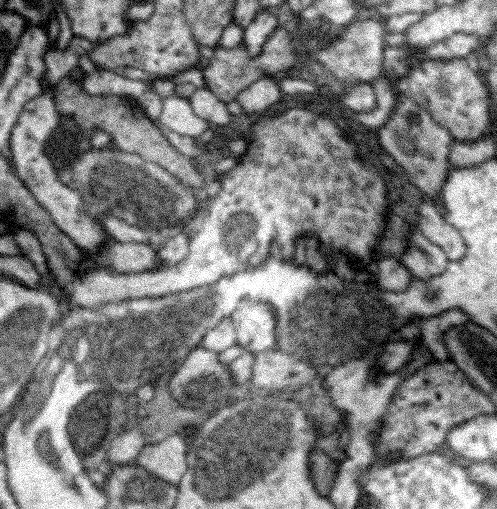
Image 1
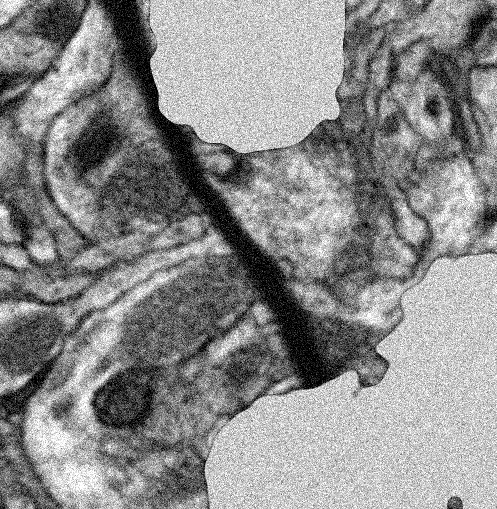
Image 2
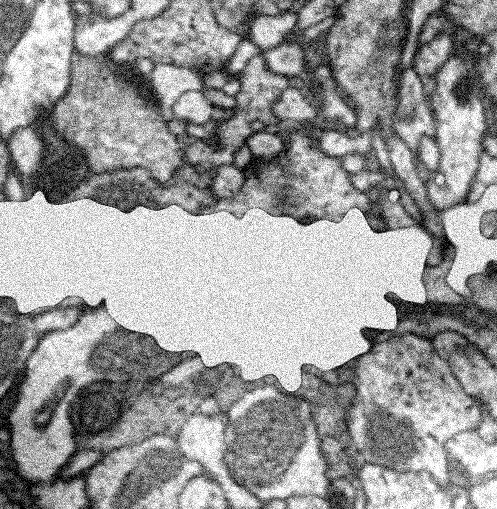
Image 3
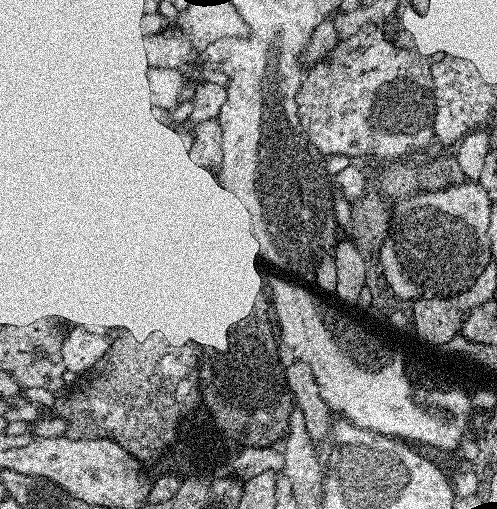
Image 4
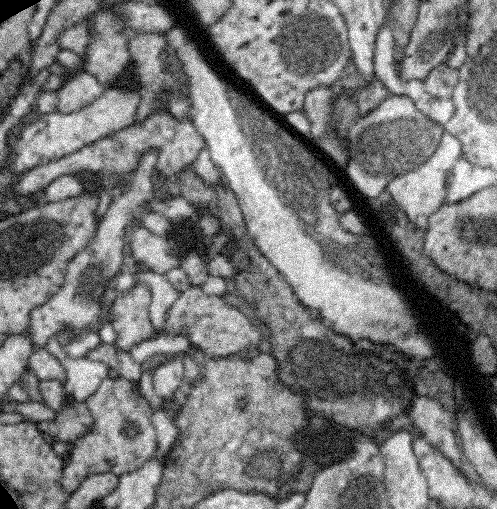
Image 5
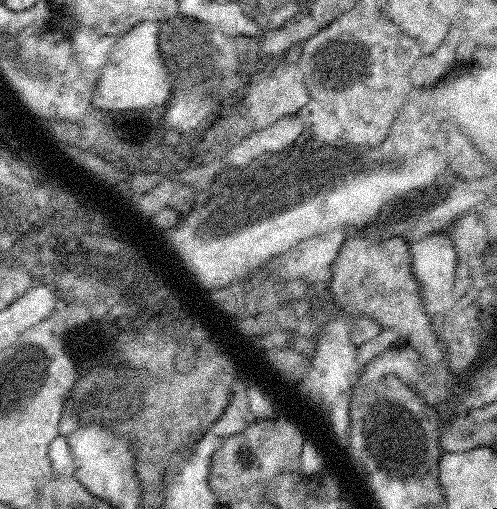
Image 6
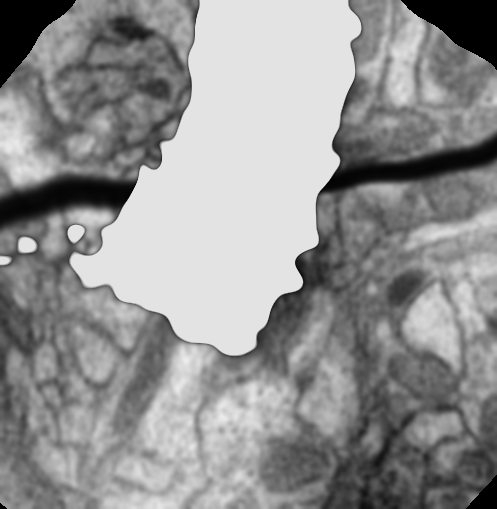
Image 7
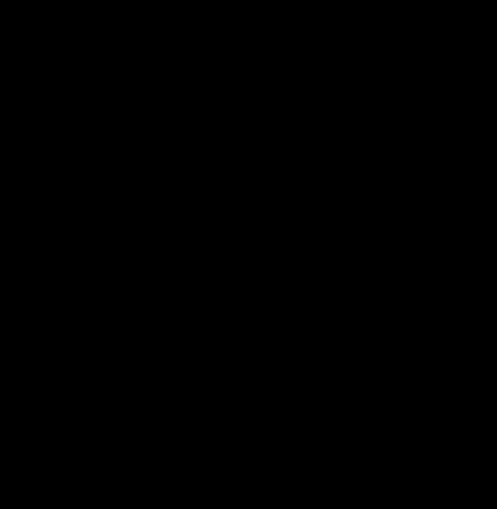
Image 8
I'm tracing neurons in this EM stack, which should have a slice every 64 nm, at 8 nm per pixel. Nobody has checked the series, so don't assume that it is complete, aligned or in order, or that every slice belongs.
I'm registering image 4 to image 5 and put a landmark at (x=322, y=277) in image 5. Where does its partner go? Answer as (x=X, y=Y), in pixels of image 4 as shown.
(x=304, y=307)

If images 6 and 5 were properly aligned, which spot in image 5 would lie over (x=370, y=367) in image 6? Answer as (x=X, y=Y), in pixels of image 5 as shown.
(x=91, y=205)

